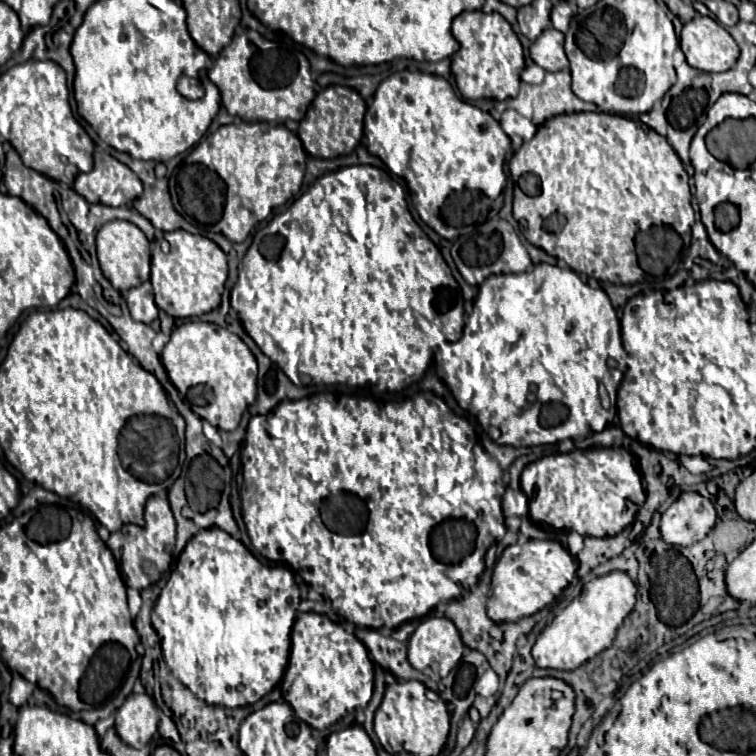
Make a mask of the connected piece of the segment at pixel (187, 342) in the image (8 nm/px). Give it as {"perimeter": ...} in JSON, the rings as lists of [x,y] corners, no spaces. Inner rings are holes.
{"perimeter":[[[195,320],[178,326],[162,350],[162,364],[192,412],[220,430],[236,430],[242,412],[256,400],[258,365],[254,354],[236,334],[212,323]]]}

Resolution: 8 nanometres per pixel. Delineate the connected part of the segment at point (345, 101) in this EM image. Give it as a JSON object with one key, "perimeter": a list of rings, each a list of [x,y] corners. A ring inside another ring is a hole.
{"perimeter":[[[328,86],[310,104],[310,110],[306,112],[306,118],[300,122],[298,136],[306,148],[306,152],[314,158],[336,158],[350,154],[360,138],[364,128],[364,114],[366,103],[354,90],[344,86]]]}

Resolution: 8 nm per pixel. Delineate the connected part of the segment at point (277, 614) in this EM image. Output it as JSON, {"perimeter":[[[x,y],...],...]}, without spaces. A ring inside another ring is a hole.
{"perimeter":[[[200,530],[186,544],[176,570],[154,604],[152,626],[160,636],[166,664],[170,666],[172,660],[174,664],[186,664],[186,688],[190,688],[192,694],[212,690],[218,700],[226,692],[226,698],[234,702],[232,706],[240,706],[238,702],[242,698],[252,706],[282,680],[290,656],[290,630],[294,630],[298,610],[302,614],[314,612],[326,616],[366,646],[374,666],[374,686],[372,698],[365,706],[363,728],[375,745],[378,738],[374,731],[374,715],[386,690],[385,674],[392,674],[390,666],[386,666],[386,654],[390,650],[394,652],[394,644],[398,641],[384,636],[378,629],[348,622],[332,602],[310,586],[307,596],[300,602],[294,574],[288,568],[260,564],[240,540],[224,530]]]}

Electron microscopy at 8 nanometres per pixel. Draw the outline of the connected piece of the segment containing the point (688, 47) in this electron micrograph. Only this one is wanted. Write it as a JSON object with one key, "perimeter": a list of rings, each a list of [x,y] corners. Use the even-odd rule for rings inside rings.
{"perimeter":[[[696,16],[682,28],[680,48],[686,62],[702,72],[726,72],[740,56],[734,38],[708,16]]]}

